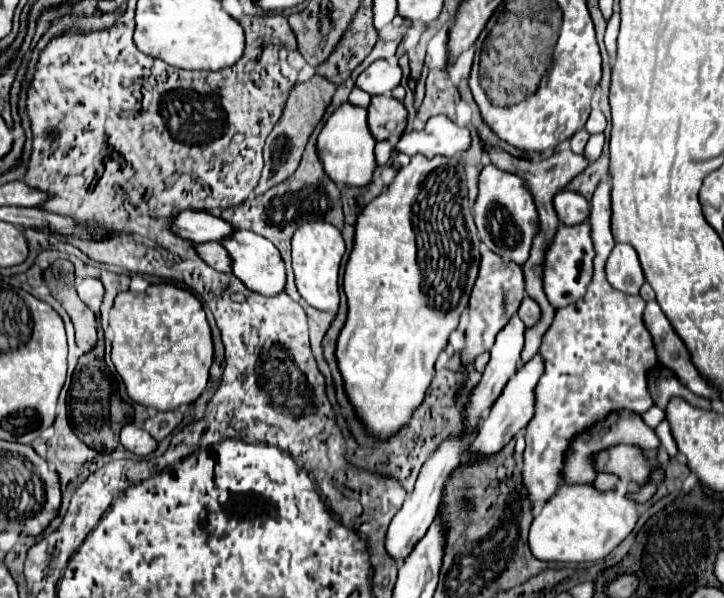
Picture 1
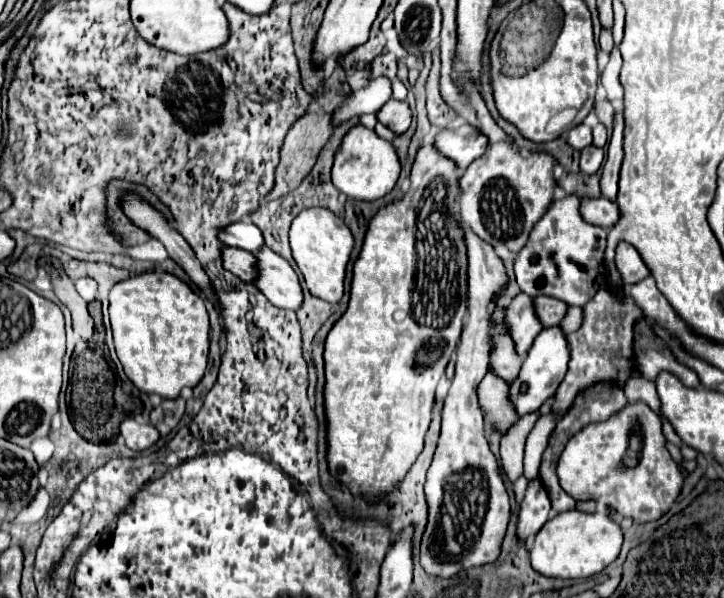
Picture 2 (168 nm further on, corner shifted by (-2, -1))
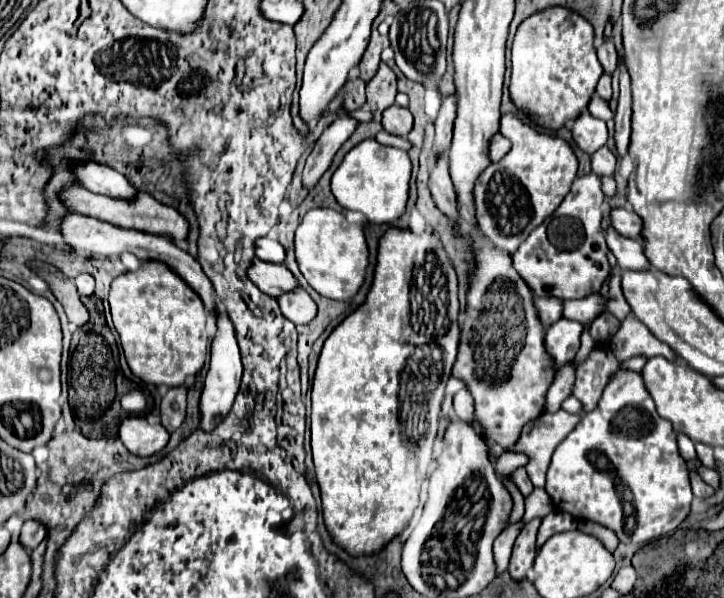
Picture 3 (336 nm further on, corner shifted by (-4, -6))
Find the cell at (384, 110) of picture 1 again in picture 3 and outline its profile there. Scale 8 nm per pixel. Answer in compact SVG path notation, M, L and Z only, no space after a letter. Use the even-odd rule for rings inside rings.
M390 106L388 110L384 110L382 126L384 126L384 130L386 130L388 134L408 136L408 132L412 130L412 114L410 114L408 108Z

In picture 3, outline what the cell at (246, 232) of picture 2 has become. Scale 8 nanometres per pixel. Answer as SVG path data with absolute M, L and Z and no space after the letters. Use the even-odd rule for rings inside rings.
M260 238L258 246L256 246L256 254L260 260L266 262L274 262L274 264L282 264L286 258L286 250L278 240L270 240L270 238Z

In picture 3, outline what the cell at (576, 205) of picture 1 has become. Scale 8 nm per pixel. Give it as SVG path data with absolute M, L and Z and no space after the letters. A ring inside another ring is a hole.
M614 208L610 222L626 238L640 238L642 234L642 218L636 212L628 212L626 208Z

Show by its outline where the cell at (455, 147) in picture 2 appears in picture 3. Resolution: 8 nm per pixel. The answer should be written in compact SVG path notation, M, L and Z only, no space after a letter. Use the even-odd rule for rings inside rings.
M496 134L496 136L494 136L494 142L490 144L490 160L492 160L492 162L502 160L508 150L510 150L510 140L504 138L502 134Z

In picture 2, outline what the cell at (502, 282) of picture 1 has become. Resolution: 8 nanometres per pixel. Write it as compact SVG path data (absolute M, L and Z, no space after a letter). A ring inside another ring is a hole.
M464 229L464 233L468 241L468 323L456 349L456 375L444 399L442 433L424 487L430 503L430 519L422 537L420 561L426 573L438 577L456 577L460 571L492 563L500 553L500 541L504 539L510 517L508 493L502 485L496 457L488 447L484 417L476 397L476 385L488 371L492 349L492 305L498 293L510 283L510 277L492 245L484 243L470 229Z

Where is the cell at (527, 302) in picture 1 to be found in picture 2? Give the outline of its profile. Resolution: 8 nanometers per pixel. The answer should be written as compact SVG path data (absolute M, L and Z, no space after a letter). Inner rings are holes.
M538 295L532 299L534 301L534 311L542 323L542 327L554 327L560 323L560 319L566 313L566 305L554 297Z

